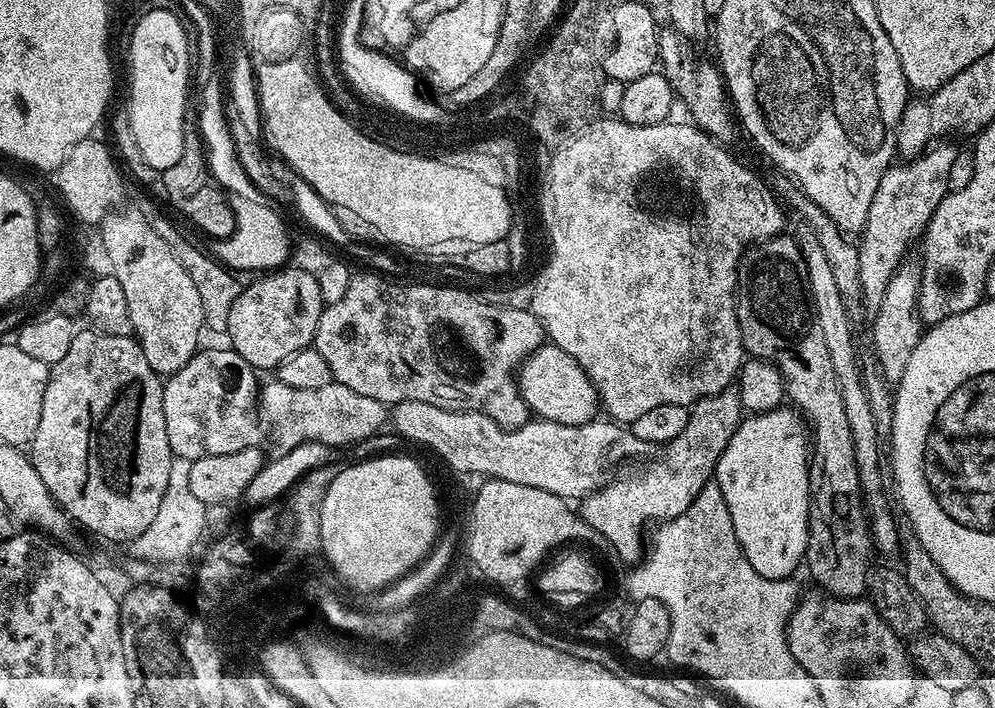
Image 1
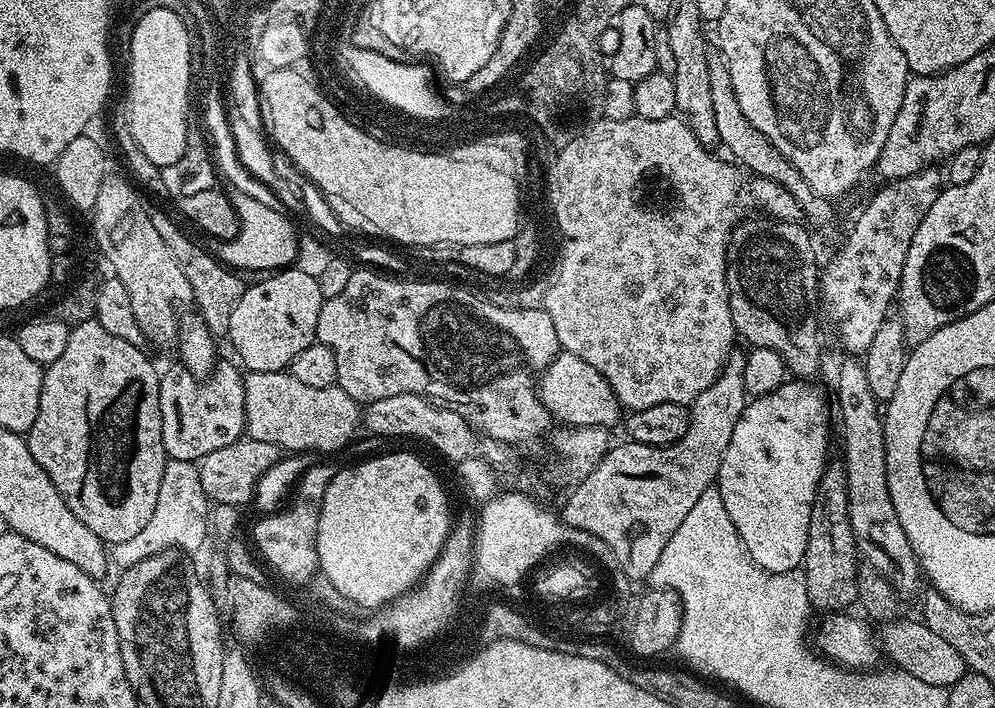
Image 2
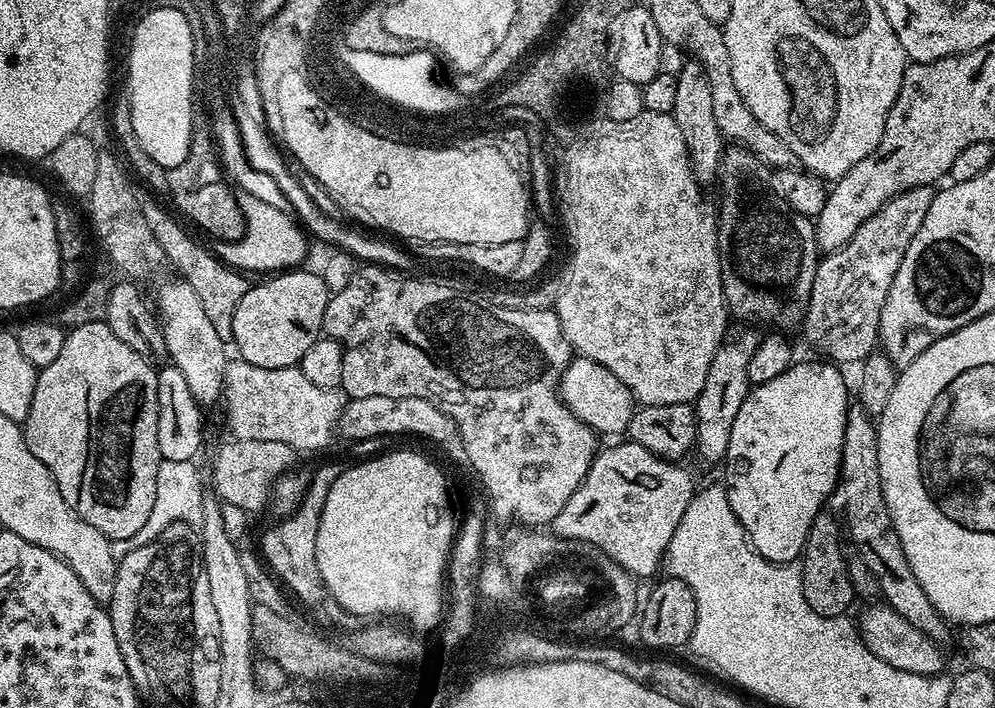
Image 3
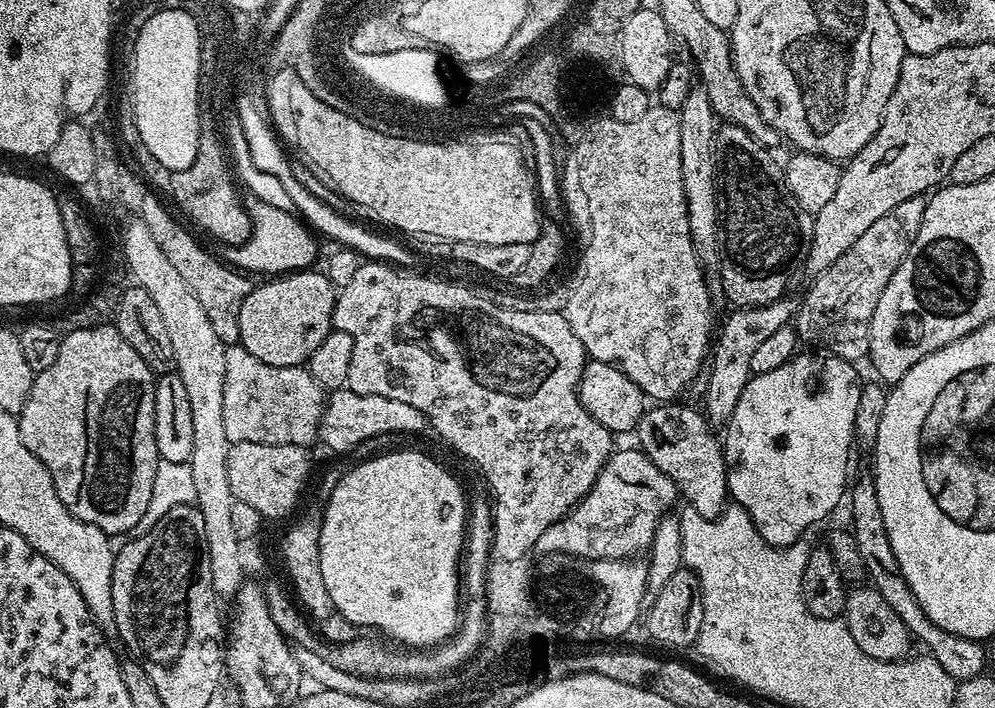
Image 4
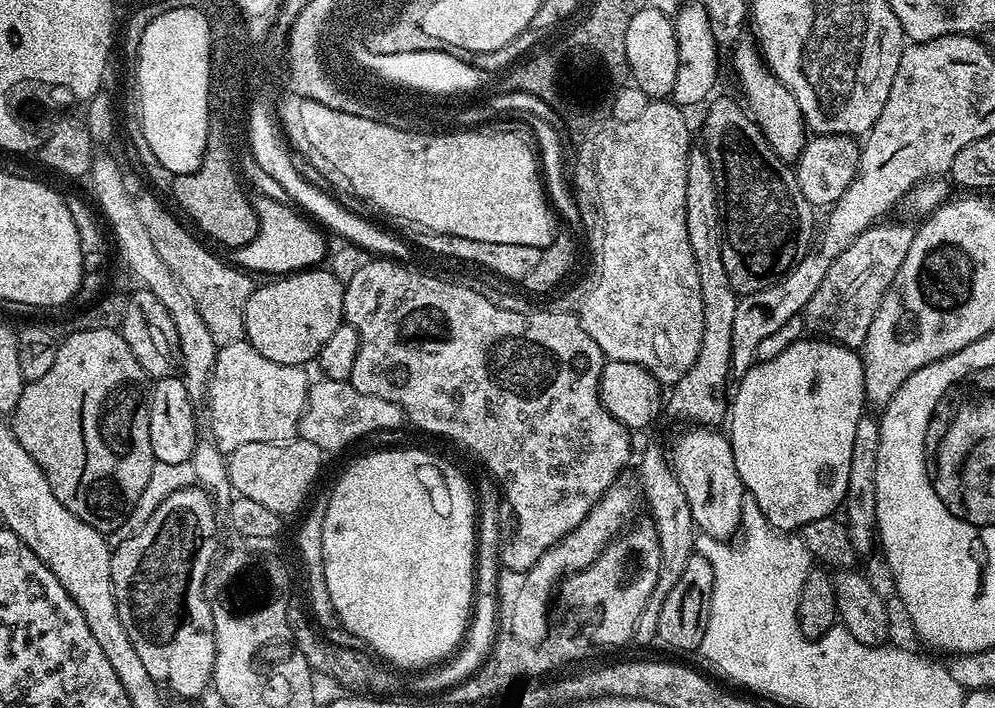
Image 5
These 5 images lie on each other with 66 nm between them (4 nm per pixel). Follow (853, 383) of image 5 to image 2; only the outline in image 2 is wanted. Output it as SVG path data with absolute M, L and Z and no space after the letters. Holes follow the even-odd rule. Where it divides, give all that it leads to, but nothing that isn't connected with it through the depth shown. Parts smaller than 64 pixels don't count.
M804 378L789 379L778 390L774 390L765 396L758 396L749 399L745 404L742 414L738 418L738 426L734 426L734 434L730 437L730 446L726 446L726 454L722 458L720 473L716 476L715 487L720 489L722 502L726 502L726 514L730 514L730 522L738 530L750 558L762 570L767 572L789 572L795 568L800 568L804 563L806 554L806 542L808 541L808 531L810 530L810 510L814 506L816 491L820 485L820 480L824 476L824 470L829 463L828 460L828 404L824 401L824 396L818 389Z

